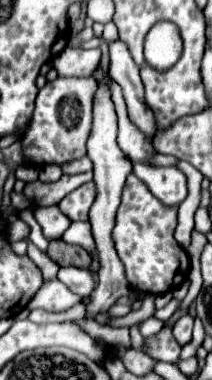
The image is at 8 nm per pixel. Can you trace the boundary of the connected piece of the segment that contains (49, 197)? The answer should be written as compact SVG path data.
M92 172L86 174L76 174L76 176L62 176L58 182L50 182L50 184L42 184L40 180L36 182L28 182L24 186L24 194L38 202L40 206L54 206L58 204L66 194L70 194L74 188L78 188L84 182L92 180Z

